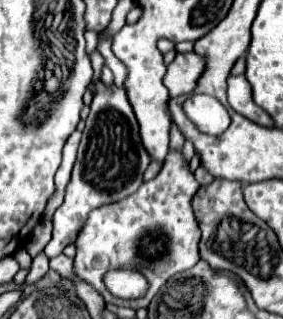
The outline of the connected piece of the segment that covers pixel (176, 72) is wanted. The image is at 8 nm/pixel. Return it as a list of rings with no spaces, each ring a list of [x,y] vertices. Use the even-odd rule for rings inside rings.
[[[197,52],[177,54],[163,78],[169,96],[177,98],[181,94],[191,94],[197,88],[197,80],[201,78],[203,70],[205,70],[205,58],[201,58]]]

